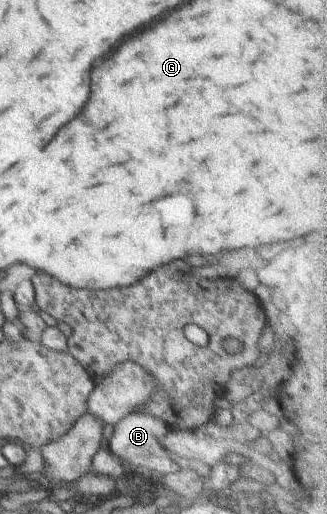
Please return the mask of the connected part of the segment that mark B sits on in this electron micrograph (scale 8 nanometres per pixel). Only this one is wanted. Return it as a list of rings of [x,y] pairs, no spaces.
[[[136,412],[127,415],[116,424],[114,435],[105,443],[105,446],[116,458],[119,458],[124,464],[132,466],[134,470],[158,473],[160,461],[162,461],[162,465],[170,463],[159,442],[160,435],[166,431],[166,423],[162,419]]]

